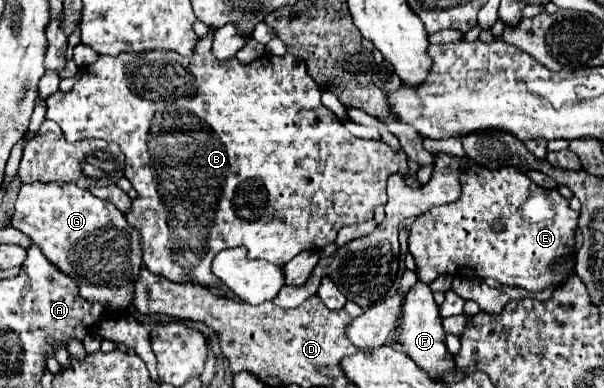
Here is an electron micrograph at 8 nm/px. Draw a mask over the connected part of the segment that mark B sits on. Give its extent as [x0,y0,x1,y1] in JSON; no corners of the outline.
[47,32,409,290]

